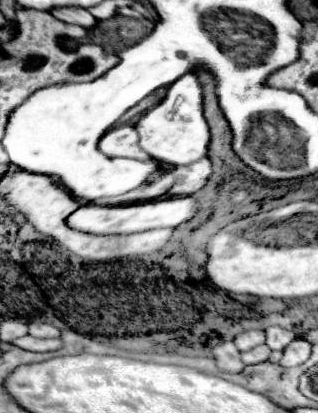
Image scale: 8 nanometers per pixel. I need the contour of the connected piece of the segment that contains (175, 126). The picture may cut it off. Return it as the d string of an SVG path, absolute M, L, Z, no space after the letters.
M185 73L175 81L169 89L165 99L161 99L155 107L151 107L135 125L139 133L141 149L147 151L153 159L163 161L167 165L187 165L199 161L207 155L209 147L209 127L203 117L203 103L201 103L201 85L195 73Z

